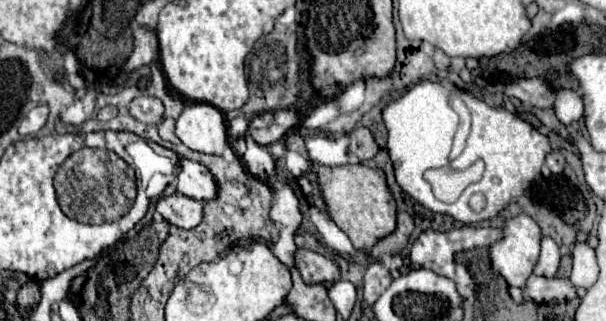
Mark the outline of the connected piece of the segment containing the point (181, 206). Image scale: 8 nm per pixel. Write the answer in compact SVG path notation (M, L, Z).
M170 195L170 197L162 197L158 199L156 211L170 223L176 225L180 229L192 229L200 223L200 219L204 217L204 209L202 203L196 199L188 199L186 195Z

